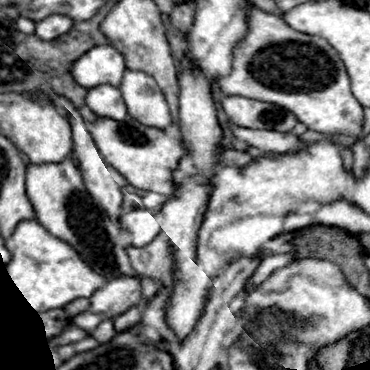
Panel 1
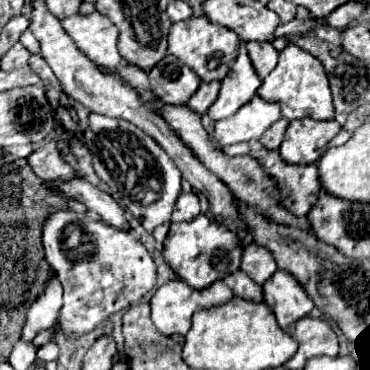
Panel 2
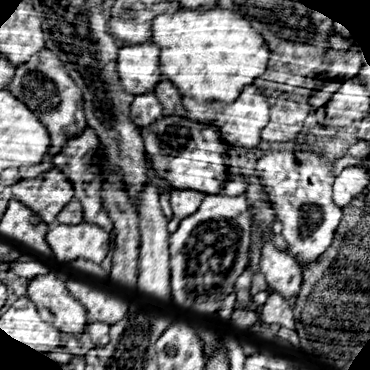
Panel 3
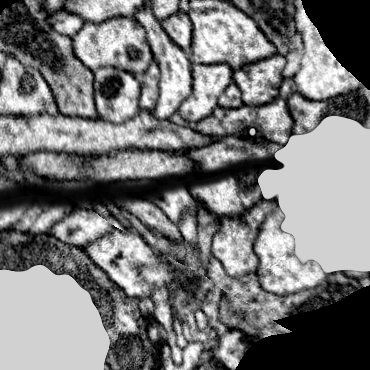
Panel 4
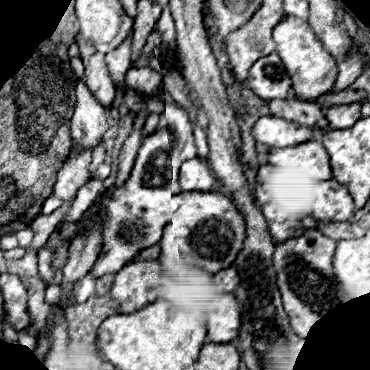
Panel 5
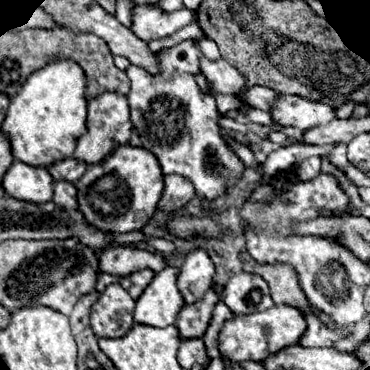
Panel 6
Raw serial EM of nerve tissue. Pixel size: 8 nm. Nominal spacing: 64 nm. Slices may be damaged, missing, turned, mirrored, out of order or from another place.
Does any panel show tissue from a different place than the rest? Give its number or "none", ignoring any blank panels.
1

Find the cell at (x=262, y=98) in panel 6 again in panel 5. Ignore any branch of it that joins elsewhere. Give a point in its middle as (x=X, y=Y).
(x=74, y=175)

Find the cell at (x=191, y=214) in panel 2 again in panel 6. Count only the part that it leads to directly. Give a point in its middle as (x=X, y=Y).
(x=177, y=191)

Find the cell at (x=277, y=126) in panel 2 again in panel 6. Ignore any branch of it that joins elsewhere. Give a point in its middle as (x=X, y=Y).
(x=134, y=283)

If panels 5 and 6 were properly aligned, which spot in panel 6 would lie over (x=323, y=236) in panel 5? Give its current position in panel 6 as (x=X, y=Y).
(x=81, y=298)

